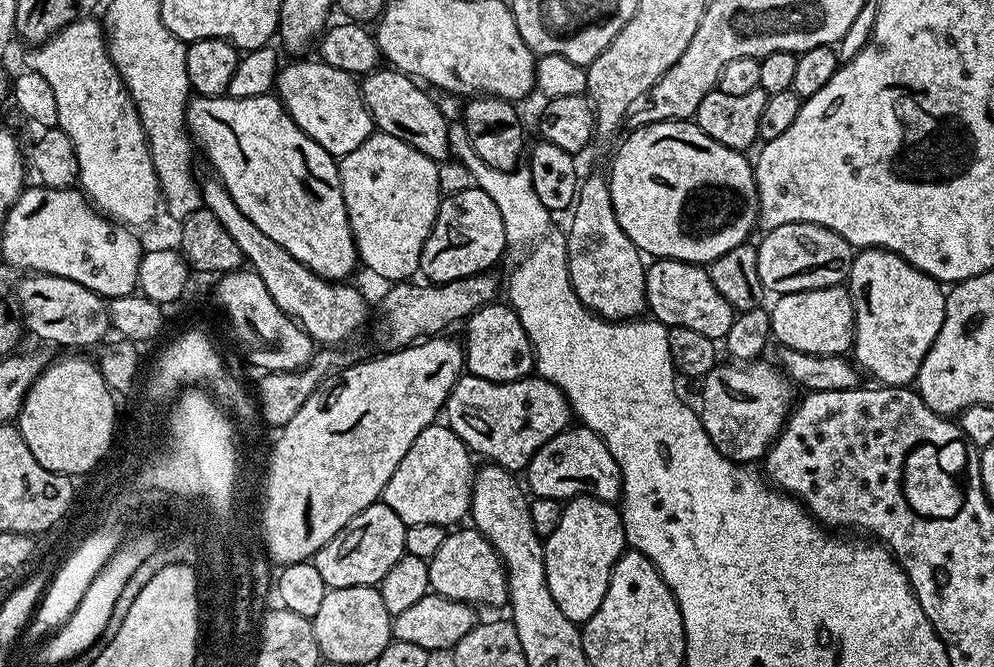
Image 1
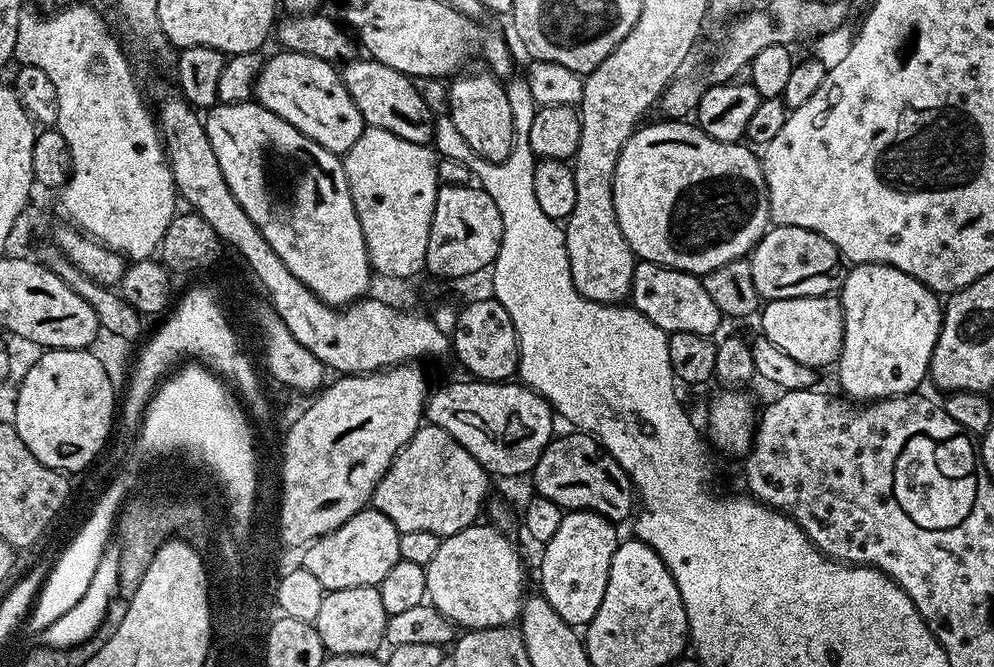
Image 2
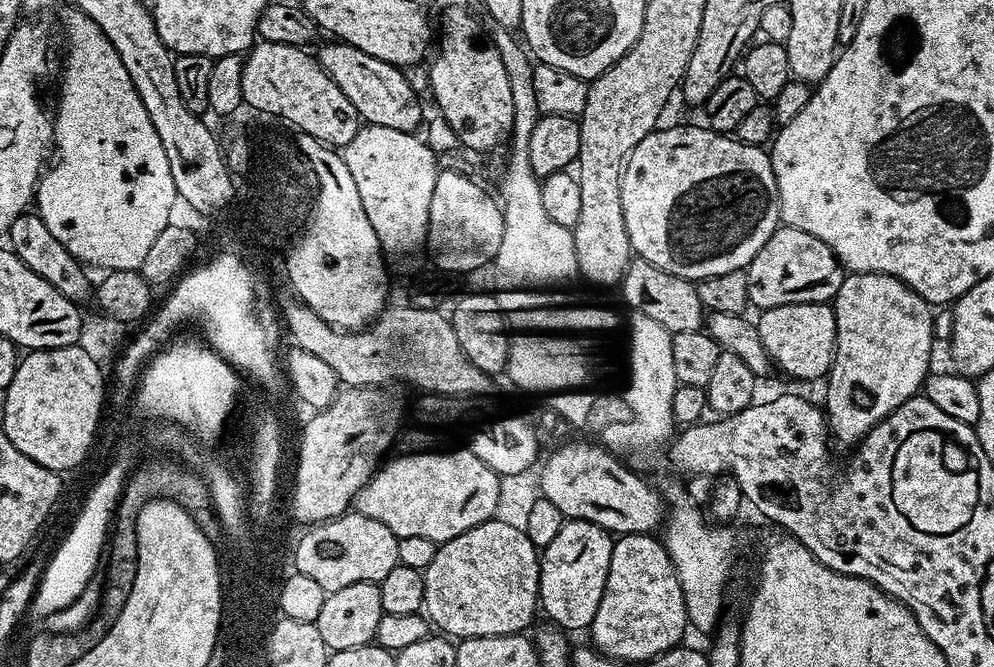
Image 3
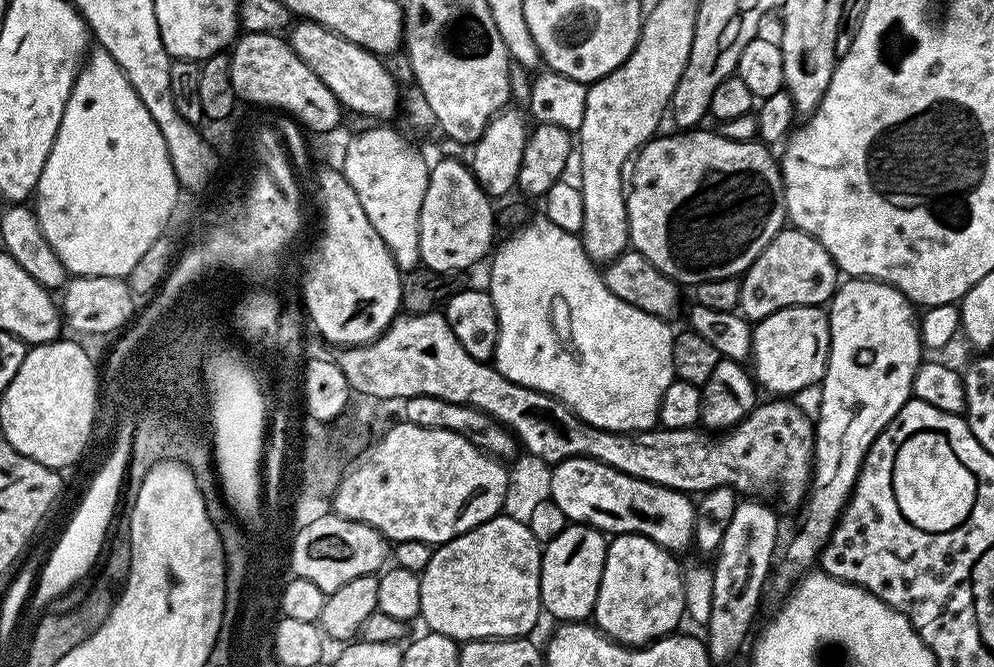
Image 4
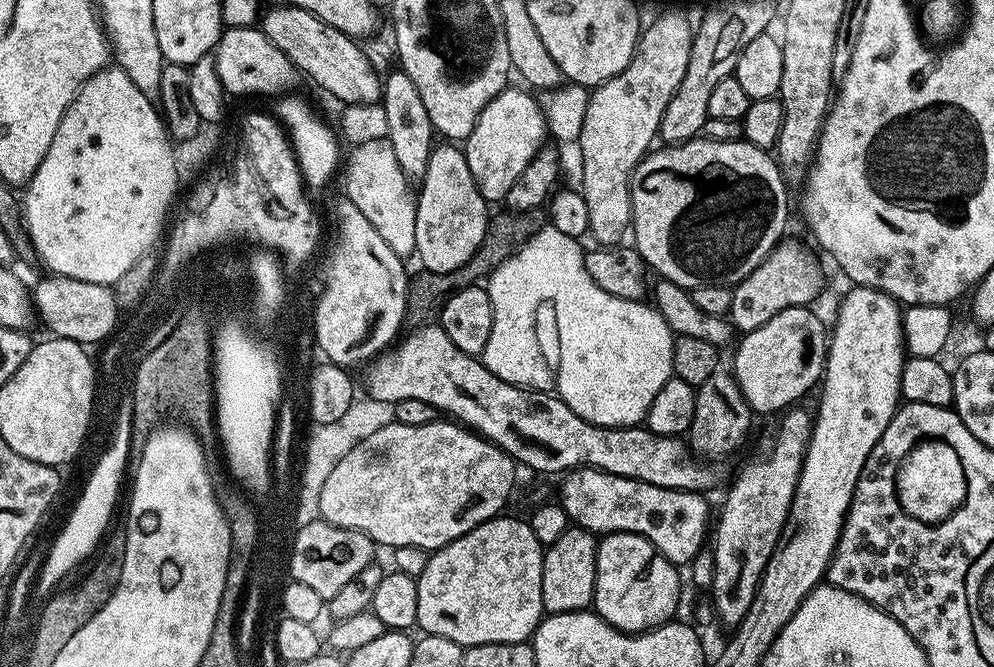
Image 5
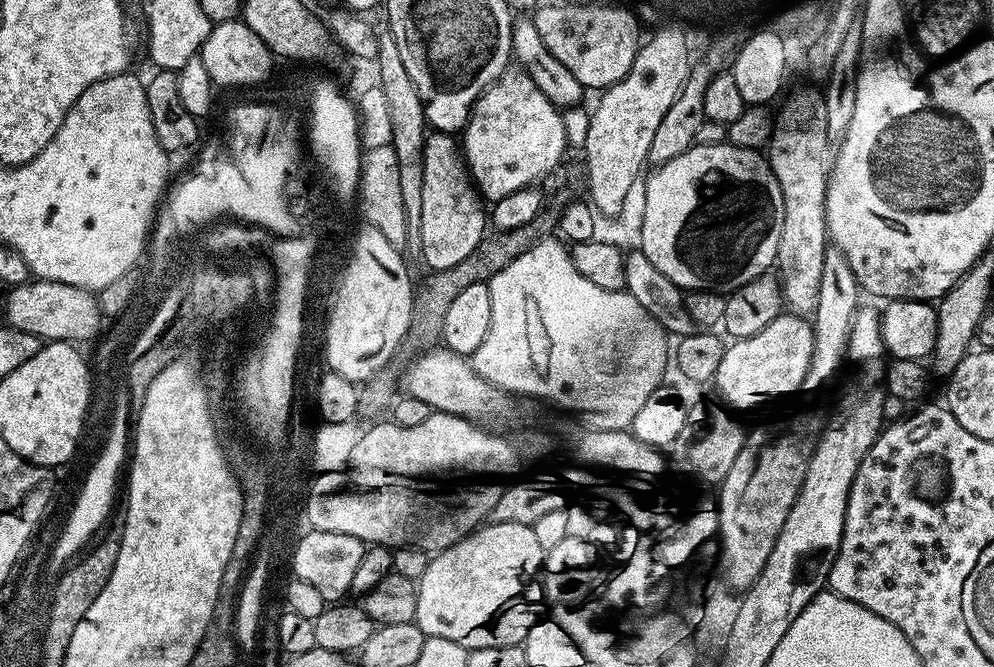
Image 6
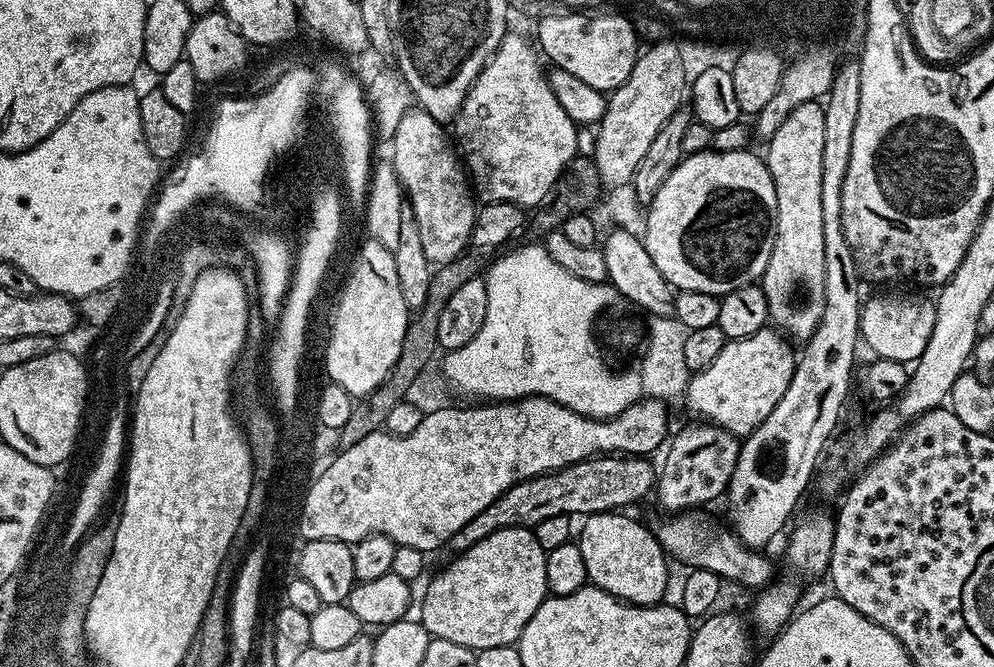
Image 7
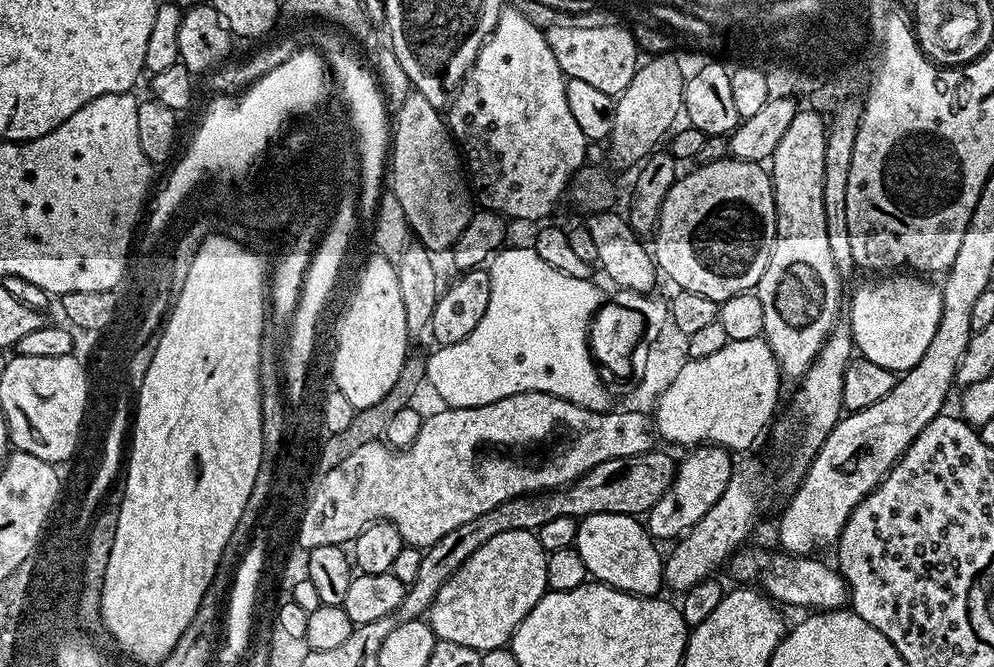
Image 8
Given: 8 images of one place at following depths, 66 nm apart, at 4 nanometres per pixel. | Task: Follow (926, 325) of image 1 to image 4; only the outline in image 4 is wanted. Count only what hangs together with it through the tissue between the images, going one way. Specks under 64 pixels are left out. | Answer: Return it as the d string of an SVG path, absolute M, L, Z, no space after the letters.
M845 279L828 301L826 311L830 326L830 354L824 379L818 388L820 417L817 415L814 420L810 487L802 505L804 517L800 520L800 529L793 534L788 549L785 552L783 549L782 559L775 565L770 576L771 591L773 588L774 591L780 592L779 594L787 593L793 581L817 563L824 543L830 538L836 521L852 495L852 487L856 485L860 467L870 446L878 438L878 434L886 430L886 426L896 417L898 410L902 410L904 403L913 399L912 383L922 363L917 309L912 301L906 299L894 286L884 284L881 280Z

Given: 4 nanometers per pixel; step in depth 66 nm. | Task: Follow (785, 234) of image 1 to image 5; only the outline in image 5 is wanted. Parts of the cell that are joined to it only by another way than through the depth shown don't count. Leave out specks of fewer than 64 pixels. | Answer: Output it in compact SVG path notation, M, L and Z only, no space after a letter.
M781 239L772 253L732 288L728 316L737 333L758 330L758 326L766 326L774 314L787 308L811 305L811 300L819 298L824 288L824 268L819 258L806 245L788 239Z

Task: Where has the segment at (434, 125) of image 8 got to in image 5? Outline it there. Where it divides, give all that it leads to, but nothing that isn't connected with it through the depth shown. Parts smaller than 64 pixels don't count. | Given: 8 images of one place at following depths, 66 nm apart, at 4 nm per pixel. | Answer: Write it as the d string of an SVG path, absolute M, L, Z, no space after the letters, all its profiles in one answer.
M440 142L429 154L424 179L419 181L416 197L416 221L414 222L414 238L416 239L415 255L425 269L430 272L453 272L458 270L482 246L482 238L488 229L490 219L489 201L482 198L474 178L470 174L470 166L466 166L463 147L452 142Z

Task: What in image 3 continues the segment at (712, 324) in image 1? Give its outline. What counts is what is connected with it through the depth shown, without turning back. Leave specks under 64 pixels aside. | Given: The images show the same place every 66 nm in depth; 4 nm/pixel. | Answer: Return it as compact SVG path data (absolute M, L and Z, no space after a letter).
M639 258L631 260L620 280L618 291L624 295L631 311L646 314L646 318L654 318L654 322L658 322L658 326L662 326L667 332L701 330L705 327L706 310L698 298L695 283L678 278L678 274L670 274L650 262Z

